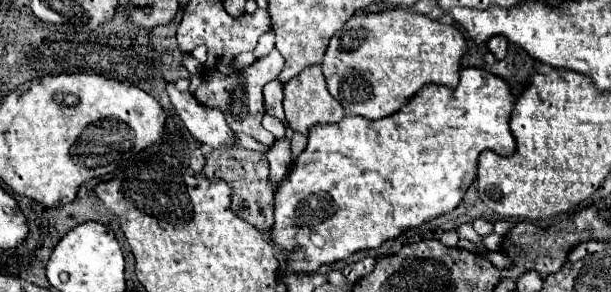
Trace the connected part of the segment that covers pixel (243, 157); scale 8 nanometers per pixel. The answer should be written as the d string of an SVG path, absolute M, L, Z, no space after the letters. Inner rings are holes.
M219 149L207 155L203 175L209 181L225 181L231 187L231 209L237 217L251 223L263 235L273 227L273 191L269 187L269 163L263 153L249 149Z

